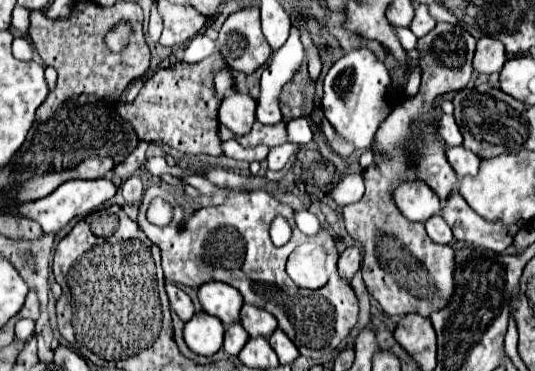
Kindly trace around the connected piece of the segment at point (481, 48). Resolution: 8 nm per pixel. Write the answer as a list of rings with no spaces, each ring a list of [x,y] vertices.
[[[484,36],[478,40],[474,62],[472,62],[472,66],[478,74],[500,72],[504,62],[506,62],[506,50],[500,40],[490,38],[490,36]]]

